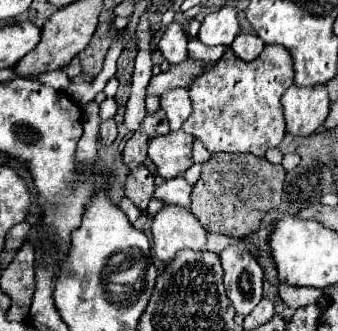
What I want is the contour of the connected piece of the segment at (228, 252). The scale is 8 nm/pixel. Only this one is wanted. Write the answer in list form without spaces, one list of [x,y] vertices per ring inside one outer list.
[[[230,245],[220,253],[226,293],[234,309],[248,315],[262,299],[264,271],[244,245]]]

